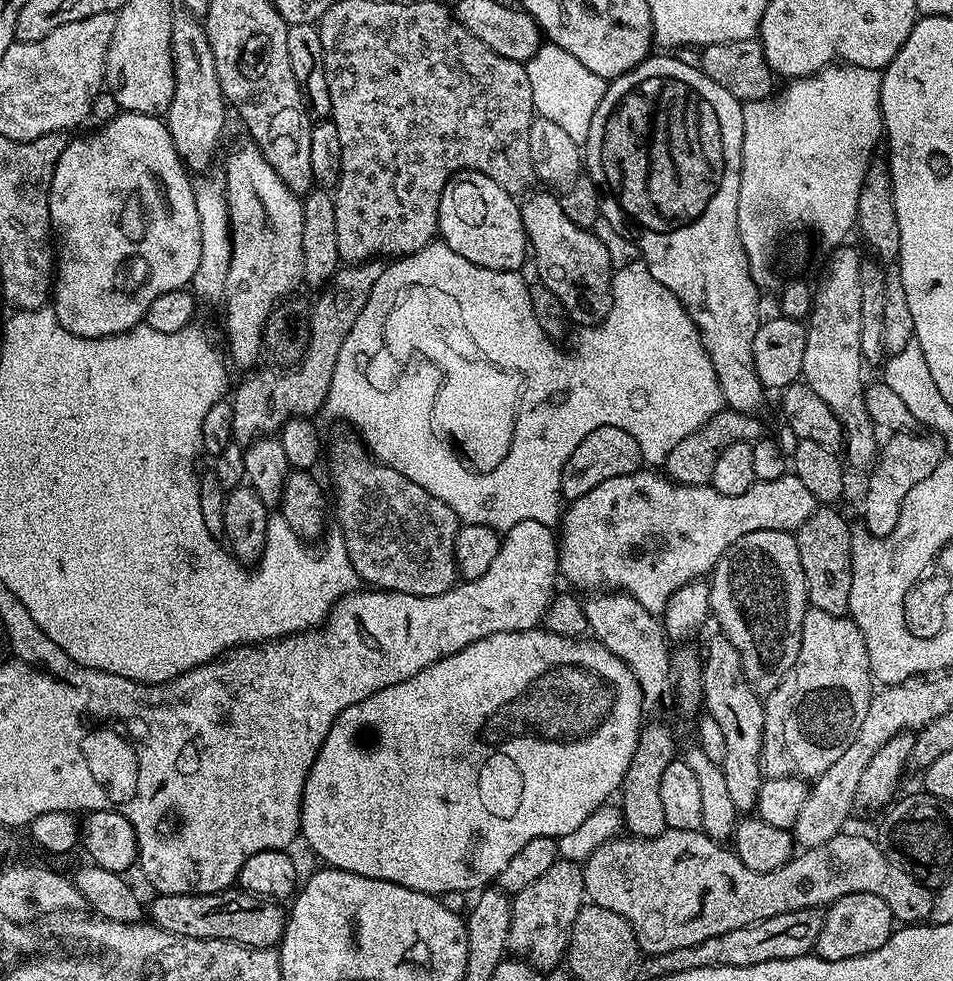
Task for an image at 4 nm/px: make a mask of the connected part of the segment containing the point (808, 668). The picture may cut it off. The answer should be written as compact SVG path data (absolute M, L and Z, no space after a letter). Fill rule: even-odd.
M809 607L802 622L798 658L794 666L790 666L786 678L782 678L780 685L764 700L761 772L768 778L815 778L823 774L827 768L834 766L834 761L841 754L846 754L846 746L854 742L873 695L874 677L860 627L847 615L835 616L826 614L826 610Z

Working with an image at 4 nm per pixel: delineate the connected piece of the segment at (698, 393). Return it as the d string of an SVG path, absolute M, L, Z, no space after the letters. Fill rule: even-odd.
M433 242L433 243L430 243L430 244L428 244L428 245L426 245L426 246L425 246L425 248L423 248L423 249L422 249L422 250L418 250L418 251L417 251L417 252L415 252L415 253L414 253L414 254L410 254L410 255L409 255L409 256L402 256L402 257L399 257L399 258L396 258L396 259L393 259L393 260L392 260L392 261L391 261L391 263L389 263L389 264L388 264L388 265L387 265L387 266L385 266L385 267L384 267L384 269L383 269L383 270L382 270L382 278L378 278L378 282L374 282L374 290L370 290L370 298L369 298L369 299L368 299L368 301L367 301L367 302L366 302L366 305L364 305L364 307L363 307L363 308L362 308L362 313L360 313L360 314L358 314L358 319L357 319L357 321L356 321L356 322L354 322L354 327L353 327L353 329L352 329L352 330L350 330L350 334L348 334L348 335L347 335L347 338L346 338L346 342L344 342L344 343L343 343L343 346L342 346L342 350L340 350L340 351L339 351L339 354L338 354L338 360L337 360L337 362L336 362L336 363L335 363L335 368L334 368L334 375L333 375L333 377L332 377L332 378L331 378L331 382L330 382L330 390L328 390L328 391L327 391L327 399L326 399L326 400L325 400L325 402L324 402L324 407L323 407L323 409L322 409L322 410L323 410L323 413L324 413L324 414L326 414L326 413L327 413L327 414L328 414L328 415L330 415L330 416L334 416L334 417L336 417L336 418L344 418L344 419L346 419L346 420L348 420L348 421L350 421L350 422L352 422L352 423L353 423L353 424L354 424L354 425L355 425L355 426L356 426L356 427L357 427L357 428L358 428L358 429L359 429L359 430L360 430L360 432L359 432L359 431L358 431L358 434L359 434L359 437L360 437L360 438L361 438L361 439L362 439L362 440L364 440L364 442L365 442L365 445L366 445L366 446L367 446L367 448L368 448L368 450L369 450L369 451L370 451L370 452L371 452L371 453L372 453L372 455L373 455L373 456L375 456L375 458L376 458L376 459L377 459L377 460L379 460L379 461L380 461L380 462L381 462L381 463L383 463L383 464L386 464L386 465L389 465L389 466L391 466L391 468L392 468L392 469L394 469L394 470L398 470L398 472L399 472L399 473L400 473L400 474L402 474L402 475L403 475L403 476L404 476L404 477L406 477L406 478L410 478L410 480L411 480L411 481L412 481L412 482L414 482L414 483L415 483L415 484L416 484L416 485L418 485L418 486L422 486L422 488L423 488L423 489L426 489L426 491L427 491L427 492L428 492L428 493L430 493L430 494L431 494L431 495L432 495L432 496L434 496L434 497L438 497L438 498L439 498L439 500L441 500L441 501L442 501L442 502L446 502L446 506L450 506L450 508L451 508L451 509L452 509L452 510L454 510L454 512L455 512L455 514L456 514L456 516L457 516L457 517L459 517L459 519L460 519L460 521L461 521L461 523L465 523L465 524L474 524L474 525L486 525L486 526L490 526L490 527L491 527L491 528L495 528L495 529L497 529L497 530L507 530L507 529L510 529L510 528L513 528L513 527L514 527L514 526L518 526L518 522L542 522L542 523L543 523L543 524L546 524L546 525L549 525L549 526L556 526L556 525L559 525L559 523L560 523L560 521L561 521L561 519L562 519L562 497L561 497L561 494L560 494L560 487L561 487L561 486L562 486L562 466L566 466L566 458L570 458L570 454L574 454L574 446L578 446L578 442L582 442L582 438L586 438L586 434L590 434L590 430L598 430L598 426L618 426L618 430L626 430L626 434L630 434L630 438L634 438L634 439L635 439L635 440L636 440L636 441L637 441L637 442L638 442L638 446L639 446L639 447L640 447L640 449L641 449L641 450L642 450L642 454L643 454L643 455L644 455L644 464L645 464L645 465L648 465L648 466L660 466L660 465L663 465L663 463L664 463L664 459L666 459L666 458L667 458L667 456L668 456L668 455L669 455L669 454L670 454L670 450L674 450L674 446L678 446L678 442L682 442L682 438L687 438L687 437L688 437L688 435L689 435L689 434L694 434L694 430L698 430L698 429L699 429L699 428L700 428L700 427L701 427L701 426L702 426L702 425L703 425L703 424L704 424L704 423L705 423L705 422L707 422L707 421L708 421L708 420L709 420L709 418L710 418L710 417L712 417L712 416L713 416L713 414L715 414L715 413L716 413L716 412L719 412L719 411L721 411L721 409L723 409L723 408L724 408L724 407L725 407L725 403L724 403L724 395L723 395L723 394L722 394L722 390L721 390L721 389L720 389L720 387L719 387L719 386L718 386L718 378L717 378L717 377L716 377L716 375L715 375L715 374L714 374L714 366L713 366L713 365L712 365L712 363L711 363L711 362L710 362L710 354L706 354L706 350L705 350L705 349L704 349L704 347L703 347L703 346L702 346L702 338L701 338L701 337L700 337L700 335L699 335L699 334L698 334L698 330L697 330L697 329L696 329L696 327L695 327L695 326L694 326L694 322L693 322L693 321L692 321L692 319L691 319L691 318L690 318L690 314L686 314L686 310L685 310L685 309L684 309L684 307L683 307L683 306L682 306L682 302L678 302L678 298L674 298L674 294L670 294L670 290L666 290L666 286L662 286L662 282L658 282L658 278L654 278L654 274L650 274L650 270L649 270L649 269L648 269L648 267L646 267L646 265L645 265L645 264L644 264L644 261L643 261L643 259L638 259L638 260L637 260L637 261L636 261L636 262L633 262L633 263L631 263L631 264L630 264L630 266L627 266L627 267L623 267L623 268L621 268L621 269L618 269L618 270L616 270L616 271L613 271L613 273L612 273L612 309L611 309L611 310L610 310L610 314L609 314L609 315L608 315L608 316L607 316L607 318L605 318L605 320L604 320L604 322L603 322L603 323L602 323L602 324L593 324L593 325L591 325L591 326L584 326L584 327L581 327L581 328L580 328L580 329L579 329L579 332L580 332L580 337L578 337L578 338L577 338L577 340L576 340L576 349L574 349L574 350L573 350L573 352L563 352L563 350L562 350L562 349L560 349L560 348L559 348L559 346L560 346L560 344L559 344L559 343L557 343L557 341L556 341L556 340L555 340L555 339L552 339L552 338L550 338L550 337L548 337L548 336L547 336L547 334L546 334L546 333L544 333L544 332L543 332L543 330L542 330L542 328L541 328L541 326L538 326L538 318L537 318L537 317L535 317L535 316L534 316L534 309L533 309L533 307L532 307L532 305L531 305L531 300L530 300L530 294L529 294L529 293L528 293L528 290L529 290L529 285L530 285L530 284L529 284L529 281L528 281L528 280L526 280L526 281L524 281L524 280L523 280L523 278L522 278L522 277L523 277L523 275L521 275L521 273L520 273L520 272L503 272L503 271L502 271L502 270L490 270L490 269L489 269L489 268L483 268L483 267L482 267L482 266L474 266L474 262L469 262L469 260L467 260L467 258L462 258L462 254L458 254L458 253L457 253L457 252L455 252L455 251L454 251L454 250L450 250L450 246L449 246L449 245L448 245L448 244L446 244L446 243L443 243L443 242ZM402 291L404 291L404 294L403 294L403 296L402 296L402 298L401 298L401 299L400 299L400 300L399 300L399 301L398 301L398 302L397 302L397 303L396 303L396 304L395 304L395 306L394 306L394 308L393 308L393 309L392 309L392 310L391 310L391 312L390 312L390 314L389 314L389 316L388 316L388 300L392 300L392 299L394 299L394 298L395 298L395 296L396 296L396 295L398 295L398 294L399 294L399 292L402 292ZM363 352L376 352L376 357L374 357L374 358L373 358L373 359L372 359L372 360L371 360L371 361L370 361L370 362L369 362L369 363L368 363L368 364L367 364L367 365L366 365L366 366L365 366L365 368L364 368L364 372L363 372L363 370L362 370L362 369L361 369L361 368L360 368L360 367L359 367L359 366L358 366L358 364L357 364L357 362L356 362L356 360L358 360L358 359L360 359L360 358L361 358L361 356L362 356L362 354L363 354ZM422 366L428 366L428 368L432 368L432 370L436 370L436 374L438 374L438 382L436 382L436 392L434 392L434 396L432 396L432 404L428 404L428 392L424 392L424 388L420 388L420 384L416 384L416 388L412 388L412 380L404 380L404 378L402 378L402 376L414 376L414 374L420 374L420 368L422 368ZM444 448L446 448L446 450L448 450L448 452L450 452L450 454L452 454L452 456L454 456L454 458L456 458L456 460L462 460L462 462L472 462L472 466L474 466L474 468L476 468L476 472L478 472L478 474L480 474L480 476L468 476L468 472L444 472L444 476L440 476L440 468L444 468L444 464L440 464L440 460L448 460L448 456L440 456L440 452L444 452Z

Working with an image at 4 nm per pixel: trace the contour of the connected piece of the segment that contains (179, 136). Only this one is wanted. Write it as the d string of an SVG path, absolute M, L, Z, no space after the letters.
M182 6L173 7L170 42L174 62L174 98L166 113L166 123L174 150L178 150L184 167L189 173L204 174L211 166L212 155L220 144L226 109L222 86L218 82L218 70L214 66L214 52L210 50L210 38L206 38L203 23Z

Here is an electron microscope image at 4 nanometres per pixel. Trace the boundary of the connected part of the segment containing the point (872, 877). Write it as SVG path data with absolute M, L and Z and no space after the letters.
M670 827L654 838L621 834L614 840L602 842L602 846L598 846L598 850L594 850L594 854L583 861L582 867L587 899L606 910L614 910L614 914L622 914L622 918L630 922L641 953L644 954L659 954L678 950L682 946L701 944L706 942L706 938L757 924L766 918L791 916L794 910L824 910L838 898L846 898L846 894L874 894L890 906L897 921L912 926L931 917L934 899L933 889L925 888L911 872L886 858L871 835L855 836L851 830L839 832L822 846L805 848L778 866L778 870L765 872L750 870L737 858L731 847L721 841L711 840L702 830Z

